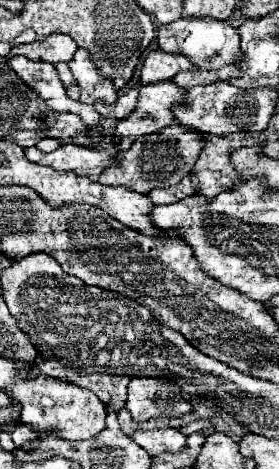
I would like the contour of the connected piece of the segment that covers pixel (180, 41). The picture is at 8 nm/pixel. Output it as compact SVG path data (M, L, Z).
M180 18L162 26L158 30L158 46L164 52L176 52L182 54L196 64L198 68L204 70L218 70L226 64L240 64L242 62L242 50L240 50L240 36L238 32L222 20L214 20L211 18Z

